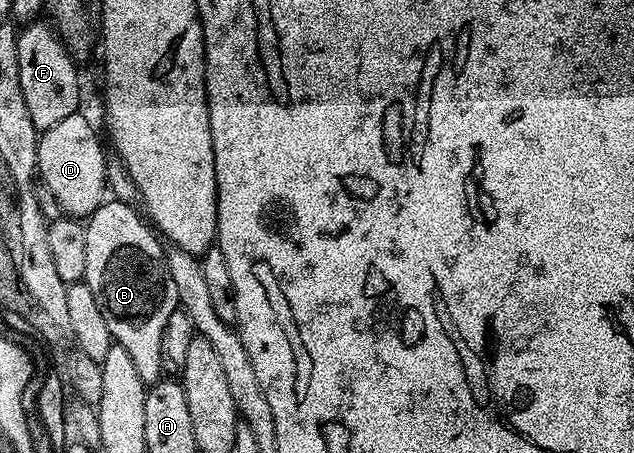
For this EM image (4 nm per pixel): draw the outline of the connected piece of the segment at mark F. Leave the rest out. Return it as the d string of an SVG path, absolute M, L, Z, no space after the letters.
M35 21L25 24L18 31L18 56L20 57L20 93L28 105L28 117L40 133L52 129L64 117L79 114L78 102L82 87L78 84L78 67L75 56L62 42L62 36L49 22Z

